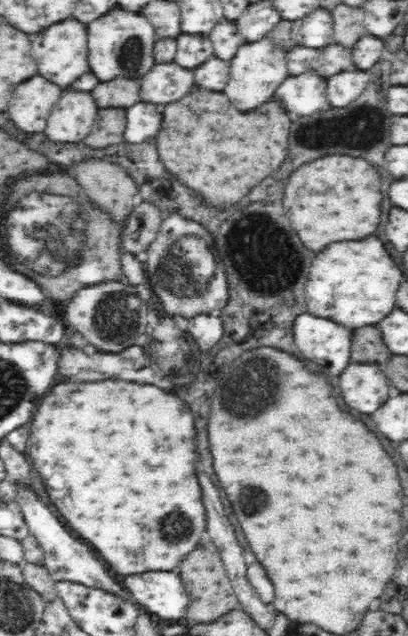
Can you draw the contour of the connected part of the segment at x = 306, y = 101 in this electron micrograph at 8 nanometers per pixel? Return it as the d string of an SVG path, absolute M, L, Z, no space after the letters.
M305 72L299 76L287 78L275 94L275 100L287 110L295 114L313 114L329 106L325 98L325 78L315 72Z

